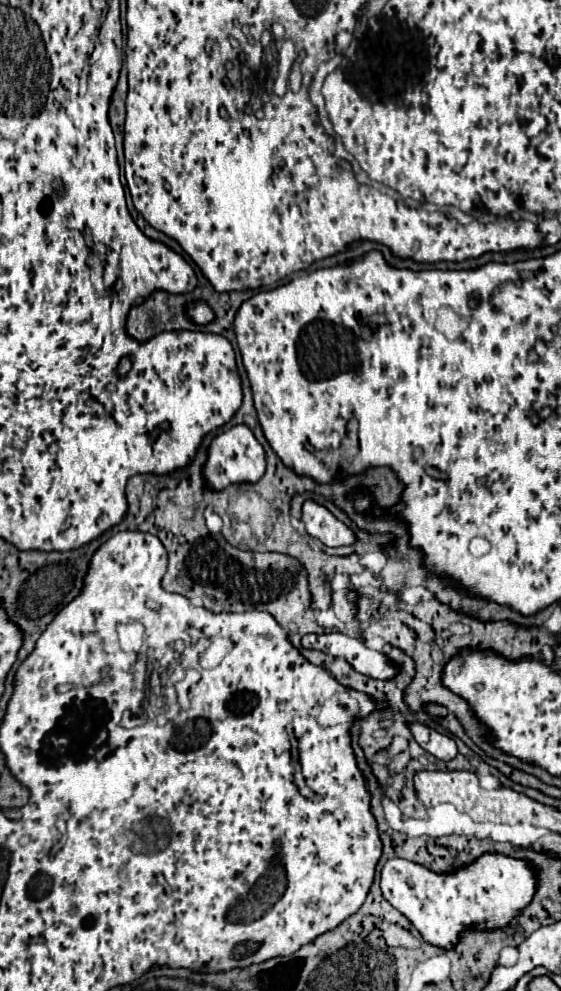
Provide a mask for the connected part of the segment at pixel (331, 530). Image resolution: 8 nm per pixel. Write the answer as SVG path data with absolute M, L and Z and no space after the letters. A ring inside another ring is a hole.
M308 500L302 506L302 522L308 536L318 538L326 546L346 546L354 542L354 532L336 520L324 506Z

